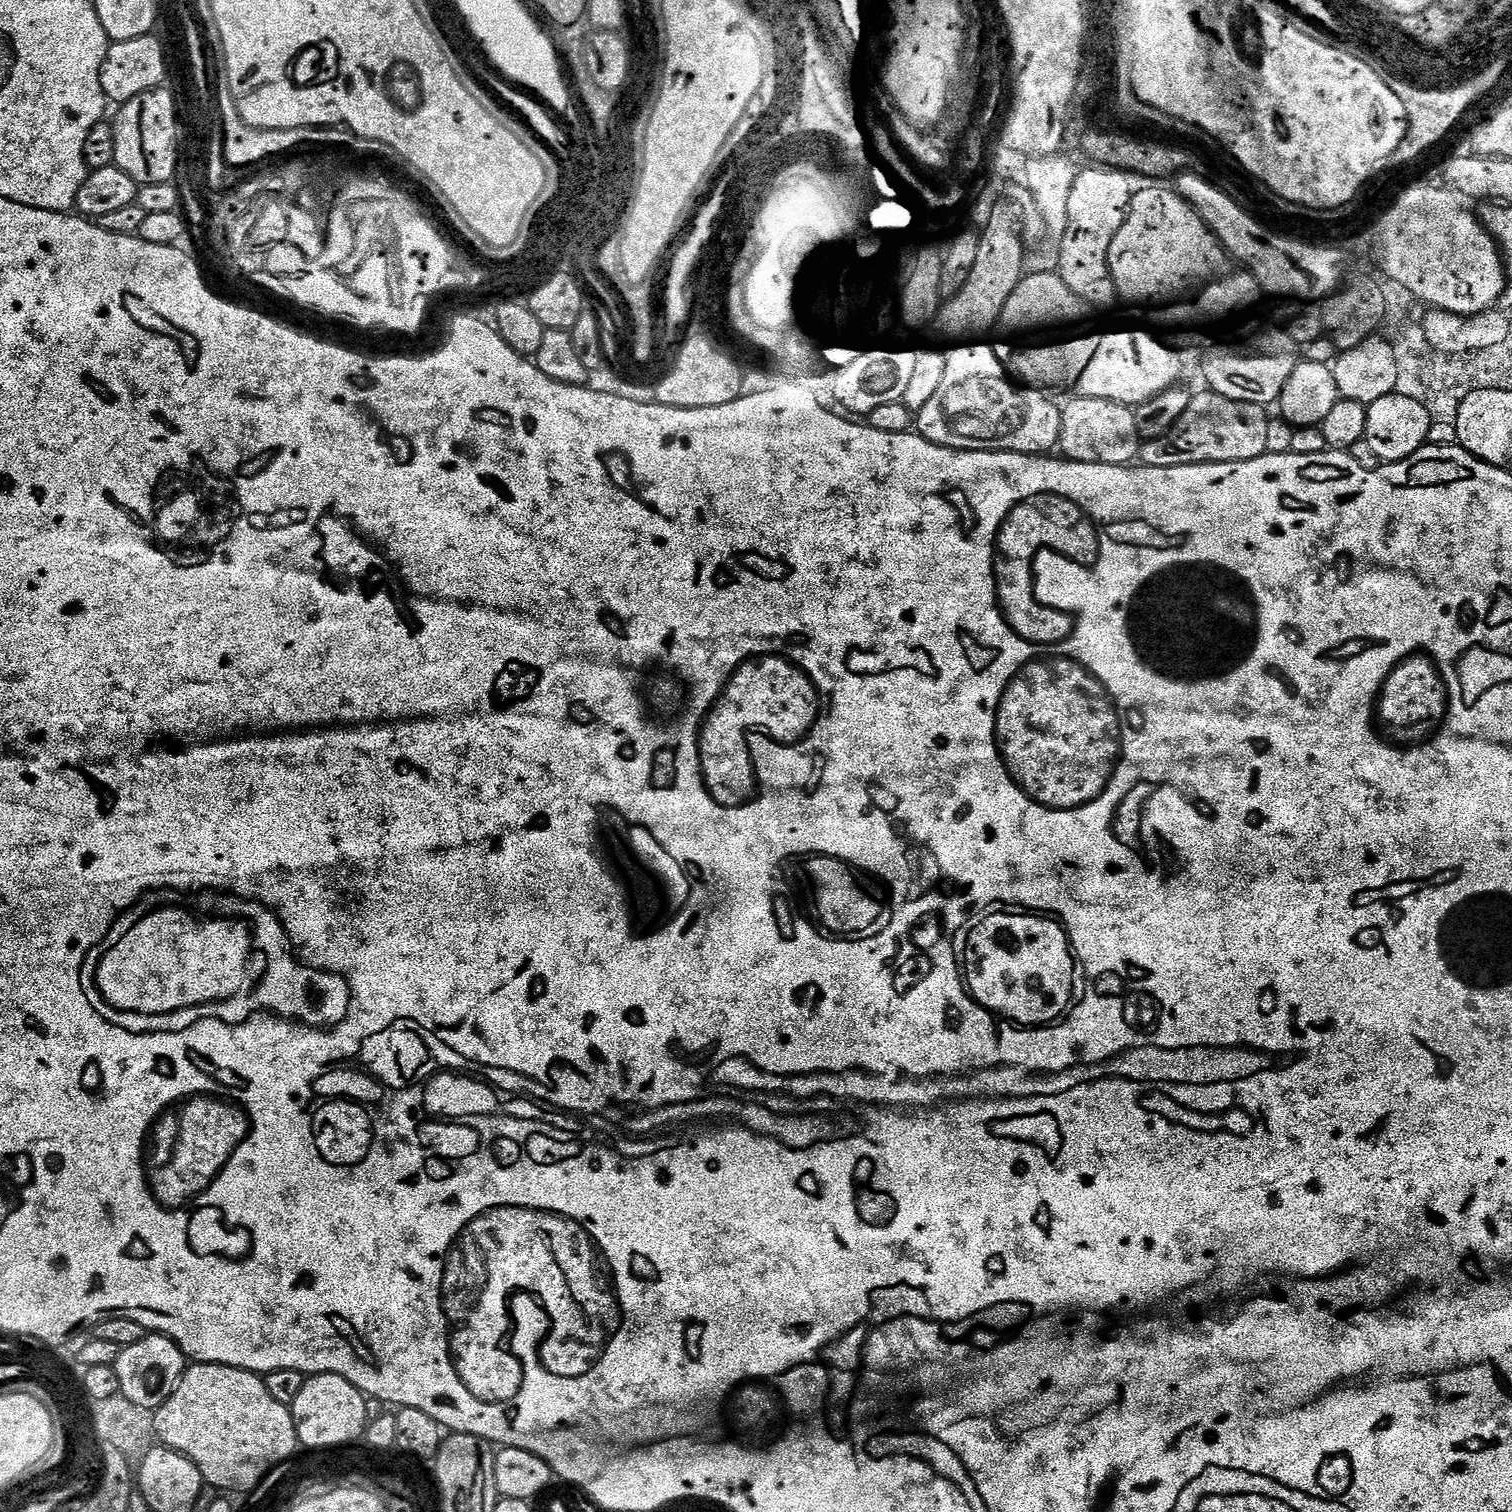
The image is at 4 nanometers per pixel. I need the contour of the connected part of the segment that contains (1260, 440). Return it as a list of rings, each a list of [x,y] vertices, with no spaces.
[[[1218,395],[1211,399],[1187,417],[1186,423],[1179,429],[1181,432],[1177,440],[1161,438],[1147,441],[1142,448],[1143,463],[1149,468],[1181,468],[1191,464],[1233,465],[1246,464],[1259,456],[1269,455],[1268,443],[1272,440],[1272,432],[1268,429],[1268,416],[1264,413],[1267,411],[1261,405],[1239,404],[1236,400]]]

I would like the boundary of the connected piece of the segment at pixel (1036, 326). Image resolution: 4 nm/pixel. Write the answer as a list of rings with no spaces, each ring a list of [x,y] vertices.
[[[1033,271],[1033,276],[1025,275],[1010,294],[1000,315],[1000,337],[994,340],[998,358],[1009,373],[1041,390],[1079,385],[1082,370],[1090,366],[1090,358],[1100,345],[1101,333],[1092,325],[1092,311],[1093,305],[1063,275]]]

